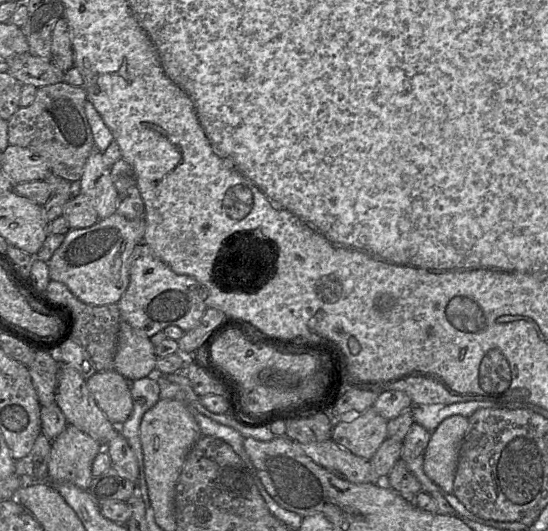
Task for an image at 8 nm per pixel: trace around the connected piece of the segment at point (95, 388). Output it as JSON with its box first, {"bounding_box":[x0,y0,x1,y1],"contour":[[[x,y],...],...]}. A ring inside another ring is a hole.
{"bounding_box":[86,369,133,426],"contour":[[[114,369],[95,372],[86,380],[95,403],[105,416],[115,425],[120,426],[133,410],[130,381]]]}

